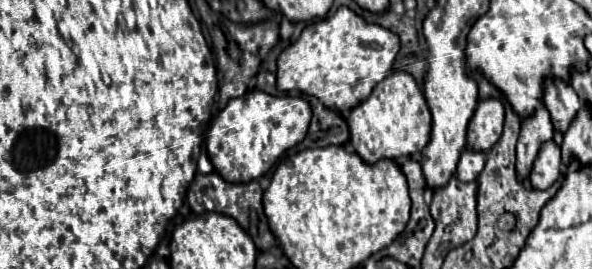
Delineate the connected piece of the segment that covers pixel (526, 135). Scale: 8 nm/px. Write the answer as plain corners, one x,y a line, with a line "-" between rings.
541,103
537,113
533,117
523,119
521,123
521,133
517,141
517,179
521,183
529,177
533,169
533,161
537,159
541,145
551,139
553,139
551,117
545,105

